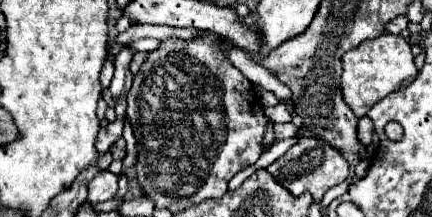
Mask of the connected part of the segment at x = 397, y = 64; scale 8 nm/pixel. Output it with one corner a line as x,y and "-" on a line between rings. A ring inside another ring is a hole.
382,33
376,39
366,39
356,49
344,53
342,67
344,71
340,77
340,89
346,105
354,111
358,119
364,117
374,103
382,101
388,93
392,93
404,79
416,75
410,43
402,35
390,35
390,33

